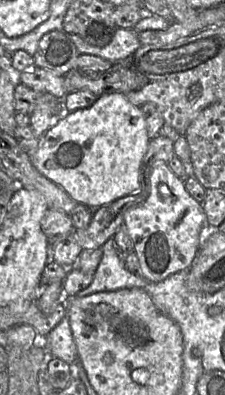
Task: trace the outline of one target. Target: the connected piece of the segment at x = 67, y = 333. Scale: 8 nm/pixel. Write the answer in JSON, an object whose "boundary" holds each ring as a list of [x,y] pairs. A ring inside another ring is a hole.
{"boundary":[[[67,315],[45,338],[42,338],[42,345],[49,358],[58,358],[70,365],[71,379],[80,378],[75,364],[78,360],[77,347]]]}

